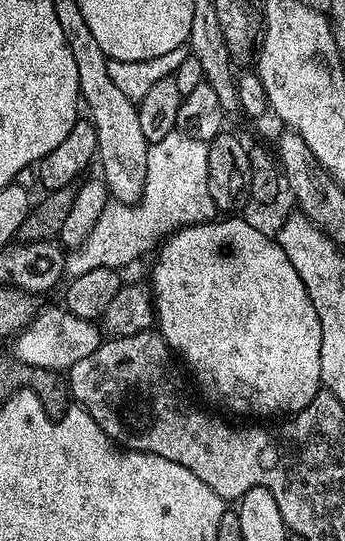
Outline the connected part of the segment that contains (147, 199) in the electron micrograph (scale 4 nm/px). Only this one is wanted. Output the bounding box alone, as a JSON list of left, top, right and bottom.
[64,132,214,278]

